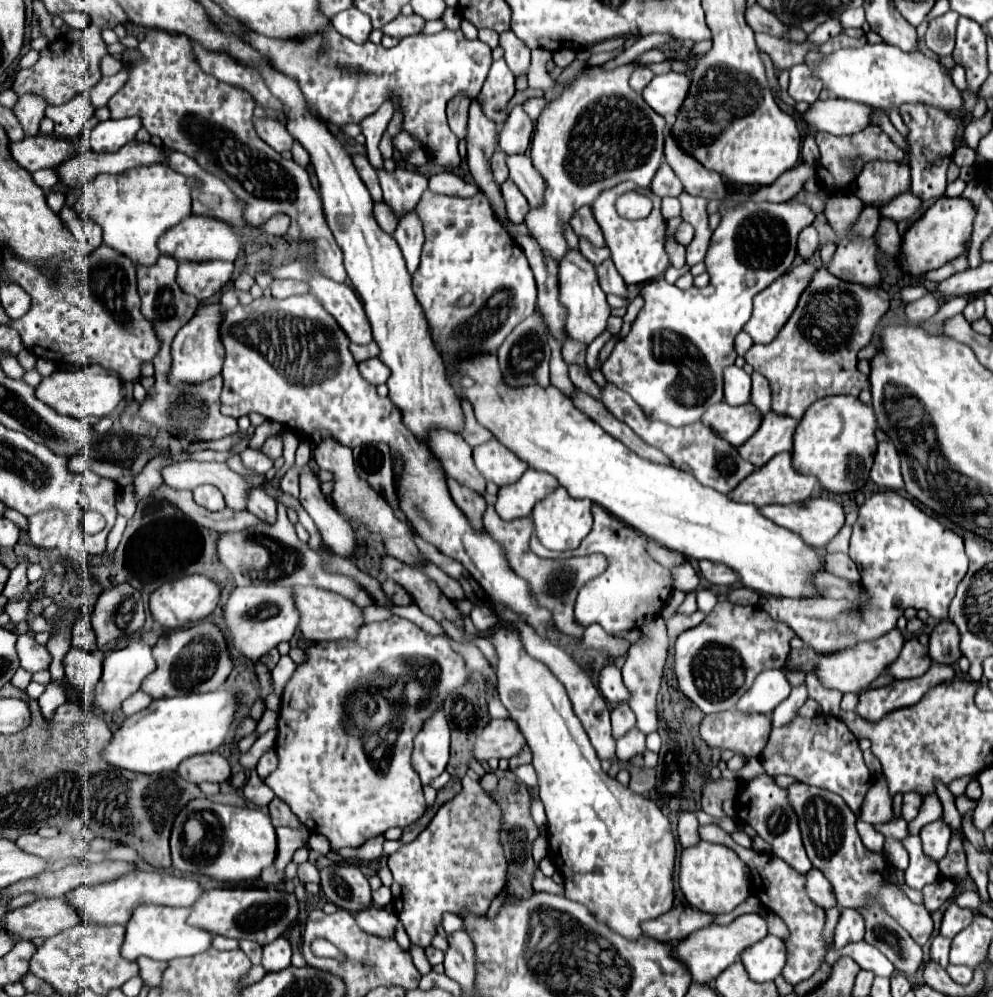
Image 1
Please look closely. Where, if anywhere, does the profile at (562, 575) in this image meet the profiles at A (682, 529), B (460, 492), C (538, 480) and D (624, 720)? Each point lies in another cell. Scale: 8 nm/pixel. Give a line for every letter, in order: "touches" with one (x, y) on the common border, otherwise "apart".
A: apart
B: touches (482, 518)
C: touches (504, 518)
D: apart

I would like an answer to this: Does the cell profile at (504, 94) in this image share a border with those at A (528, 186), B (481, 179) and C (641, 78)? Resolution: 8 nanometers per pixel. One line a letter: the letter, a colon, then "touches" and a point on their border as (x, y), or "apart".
A: apart
B: touches (485, 114)
C: apart

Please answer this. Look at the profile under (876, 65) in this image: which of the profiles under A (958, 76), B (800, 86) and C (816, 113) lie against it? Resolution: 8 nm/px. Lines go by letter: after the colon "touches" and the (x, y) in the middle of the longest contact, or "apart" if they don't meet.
A: touches (955, 84)
B: touches (817, 76)
C: touches (849, 100)

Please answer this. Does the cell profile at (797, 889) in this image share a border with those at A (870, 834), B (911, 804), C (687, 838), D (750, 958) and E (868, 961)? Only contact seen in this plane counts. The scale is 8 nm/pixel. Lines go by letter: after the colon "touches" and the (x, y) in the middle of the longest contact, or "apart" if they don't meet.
A: apart
B: apart
C: touches (699, 833)
D: touches (785, 956)
E: touches (826, 953)

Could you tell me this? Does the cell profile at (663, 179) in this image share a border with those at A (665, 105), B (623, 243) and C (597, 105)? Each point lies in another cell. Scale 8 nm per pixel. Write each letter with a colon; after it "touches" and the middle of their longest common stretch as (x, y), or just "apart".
A: apart
B: touches (655, 194)
C: touches (654, 174)

